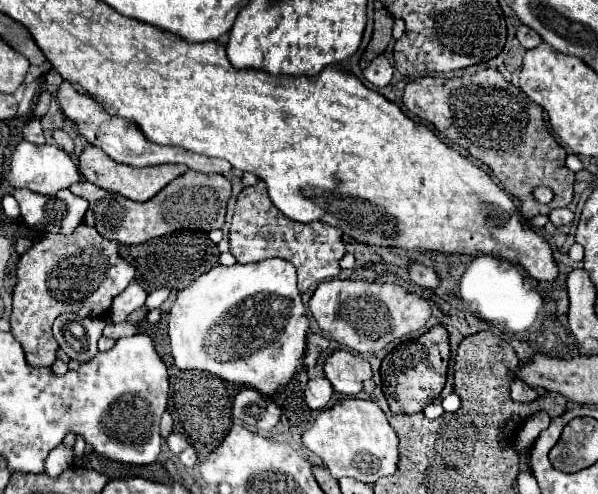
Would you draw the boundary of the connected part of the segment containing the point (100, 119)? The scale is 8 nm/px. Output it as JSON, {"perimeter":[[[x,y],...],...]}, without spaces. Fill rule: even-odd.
{"perimeter":[[[64,81],[60,85],[58,91],[58,101],[62,111],[66,113],[66,117],[76,125],[78,133],[90,143],[100,147],[110,159],[114,159],[116,163],[124,163],[124,165],[132,165],[132,167],[146,167],[146,165],[164,165],[164,163],[184,163],[188,165],[188,169],[192,171],[200,171],[200,173],[220,173],[226,175],[232,171],[232,165],[224,159],[212,159],[212,157],[204,157],[204,155],[196,155],[192,151],[180,151],[180,147],[156,147],[154,143],[148,143],[140,131],[136,131],[134,123],[128,123],[126,119],[120,117],[110,117],[100,103],[96,103],[92,97],[88,95],[80,95],[72,89],[72,85],[68,85],[68,81]]]}

